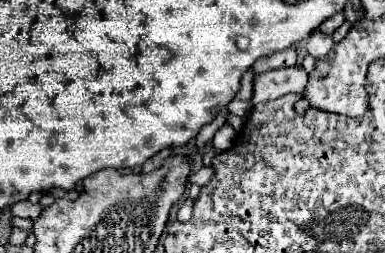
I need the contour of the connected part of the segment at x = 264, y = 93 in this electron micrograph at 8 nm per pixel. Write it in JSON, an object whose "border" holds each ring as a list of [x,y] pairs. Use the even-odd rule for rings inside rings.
{"border":[[[302,66],[296,68],[278,68],[272,72],[262,72],[254,78],[252,104],[276,100],[284,94],[296,94],[306,88],[308,74]]]}

